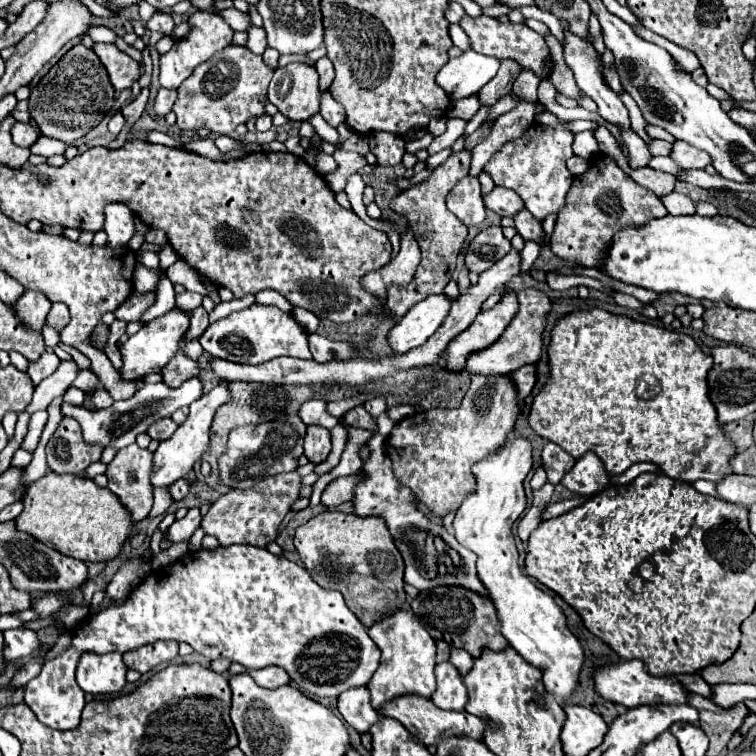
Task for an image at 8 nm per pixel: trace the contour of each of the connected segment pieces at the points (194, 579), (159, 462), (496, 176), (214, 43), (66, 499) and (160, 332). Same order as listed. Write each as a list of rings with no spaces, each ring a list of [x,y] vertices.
[[[231,545],[217,547],[213,551],[201,549],[197,553],[189,553],[173,565],[161,567],[157,573],[149,573],[125,603],[111,605],[101,609],[97,615],[83,619],[71,633],[71,649],[53,661],[47,661],[41,673],[25,685],[25,703],[33,709],[41,723],[59,731],[75,729],[85,707],[85,693],[75,683],[75,667],[83,651],[125,653],[159,639],[173,639],[179,643],[185,641],[207,659],[225,657],[241,663],[247,671],[269,665],[283,667],[289,677],[301,685],[301,689],[317,697],[339,697],[339,693],[351,687],[367,685],[381,657],[379,647],[367,635],[367,629],[361,625],[361,621],[349,611],[339,591],[323,589],[313,581],[305,567],[299,567],[285,557],[277,557],[267,549],[251,545]]]
[[[221,381],[215,389],[211,389],[209,393],[205,393],[201,399],[197,399],[195,403],[189,405],[189,417],[177,427],[177,431],[173,433],[171,439],[165,439],[159,443],[159,449],[155,451],[155,465],[153,465],[153,475],[151,475],[151,483],[155,487],[163,487],[163,485],[171,485],[173,481],[177,481],[179,477],[185,477],[193,465],[197,461],[201,461],[201,457],[207,453],[209,449],[209,427],[211,421],[217,413],[217,409],[221,405],[225,405],[231,399],[231,391],[229,385],[225,381]]]
[[[533,123],[523,133],[523,137],[505,143],[485,165],[485,171],[493,177],[495,185],[513,189],[523,199],[525,207],[533,213],[533,217],[543,221],[547,215],[559,213],[565,205],[573,181],[565,165],[567,159],[573,157],[571,143],[573,133],[565,127],[565,123],[559,123],[555,127],[543,127],[539,123]]]
[[[197,11],[193,15],[199,15],[199,19],[195,21],[195,17],[189,19],[189,33],[175,41],[173,49],[167,51],[165,55],[161,55],[159,65],[161,65],[161,73],[159,73],[159,83],[165,89],[179,89],[179,85],[193,73],[193,69],[201,63],[205,63],[211,55],[215,55],[217,51],[221,51],[223,47],[231,45],[233,39],[233,29],[223,21],[223,17],[219,13],[209,13],[209,11]]]
[[[47,473],[39,481],[29,483],[23,495],[23,505],[23,513],[15,519],[19,531],[25,531],[61,551],[63,555],[81,561],[97,563],[115,559],[121,553],[125,541],[129,541],[135,531],[131,511],[121,505],[115,493],[111,493],[107,487],[95,485],[91,479],[77,475]]]
[[[173,307],[171,311],[167,311],[165,315],[145,323],[139,333],[135,333],[133,337],[129,337],[123,345],[121,345],[121,355],[123,355],[123,369],[121,369],[121,377],[131,381],[131,379],[139,379],[145,377],[149,373],[159,373],[169,361],[171,357],[175,357],[179,343],[185,335],[185,331],[189,329],[189,313]]]

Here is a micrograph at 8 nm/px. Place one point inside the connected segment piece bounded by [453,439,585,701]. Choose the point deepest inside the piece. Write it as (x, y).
(531, 621)

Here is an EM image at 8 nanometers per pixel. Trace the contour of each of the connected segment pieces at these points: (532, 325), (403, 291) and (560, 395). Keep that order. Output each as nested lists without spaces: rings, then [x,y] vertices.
[[[523,289],[519,291],[519,313],[515,315],[515,319],[509,323],[509,327],[503,331],[503,335],[489,345],[489,349],[483,351],[475,351],[467,357],[465,363],[465,373],[467,375],[505,375],[511,373],[527,363],[537,363],[541,357],[541,333],[545,329],[545,315],[551,309],[551,301],[545,293],[537,291],[537,289]]]
[[[463,149],[459,153],[451,153],[445,163],[435,167],[431,177],[419,185],[413,185],[399,193],[391,201],[391,209],[397,213],[405,215],[409,219],[409,225],[415,231],[415,237],[419,241],[419,247],[423,251],[421,265],[417,267],[413,281],[407,287],[391,287],[389,297],[387,297],[387,307],[395,315],[405,315],[415,303],[423,301],[429,295],[443,293],[445,285],[451,281],[451,265],[455,265],[457,255],[461,251],[461,245],[467,237],[467,227],[445,207],[445,195],[451,191],[451,187],[469,175],[469,165],[471,165],[471,151]]]
[[[595,307],[595,309],[577,309],[577,311],[571,311],[563,317],[559,317],[555,327],[551,329],[551,341],[549,341],[547,353],[549,353],[549,377],[547,377],[543,389],[539,391],[539,395],[535,395],[535,399],[533,399],[531,413],[529,413],[529,425],[537,435],[557,443],[571,457],[579,459],[585,451],[595,451],[597,457],[605,463],[605,469],[609,471],[609,475],[619,475],[619,473],[627,471],[637,461],[651,461],[651,463],[657,463],[667,477],[681,479],[681,481],[687,481],[687,483],[697,481],[697,479],[707,479],[707,481],[717,483],[727,473],[733,473],[731,467],[729,467],[729,457],[735,455],[735,447],[723,435],[721,425],[717,421],[715,407],[707,399],[707,371],[711,369],[713,359],[705,351],[701,351],[701,347],[689,335],[667,331],[665,327],[651,325],[651,323],[645,323],[645,321],[635,321],[627,315],[615,315],[615,313],[609,313],[609,311],[599,309],[599,307]]]

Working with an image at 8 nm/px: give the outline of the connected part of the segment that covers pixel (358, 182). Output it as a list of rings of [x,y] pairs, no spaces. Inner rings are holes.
[[[359,175],[349,177],[349,183],[347,183],[345,193],[349,195],[349,201],[353,203],[353,211],[355,211],[363,221],[369,221],[367,213],[365,213],[363,209],[359,209],[359,203],[361,203],[361,207],[363,207],[363,189],[365,189],[365,183],[363,183],[363,179],[361,179]]]

